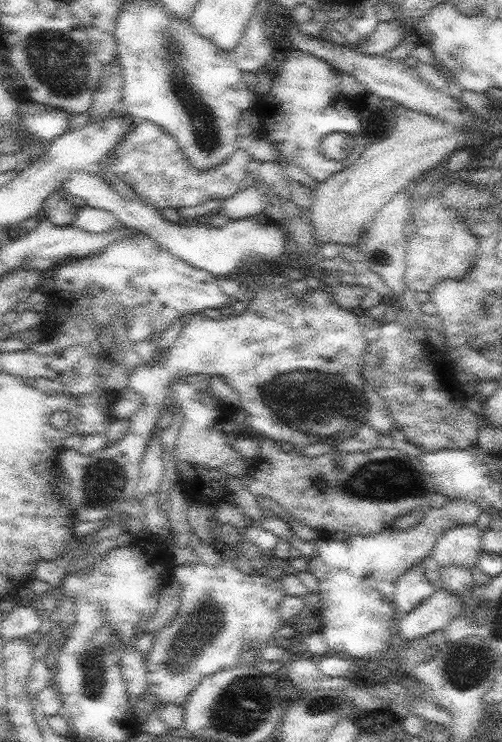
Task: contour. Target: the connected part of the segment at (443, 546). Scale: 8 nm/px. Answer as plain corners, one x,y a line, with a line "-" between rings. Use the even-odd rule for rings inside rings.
477,524
452,527
442,534
430,554
432,567
449,566
476,568
483,551
482,531

